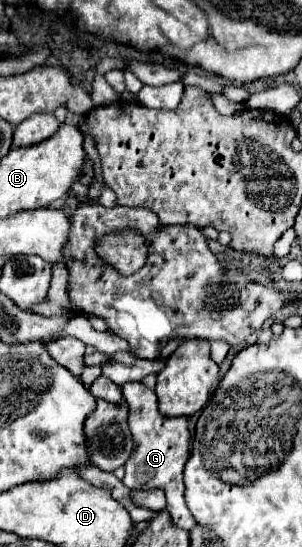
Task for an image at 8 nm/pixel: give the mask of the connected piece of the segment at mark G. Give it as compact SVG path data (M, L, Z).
M128 382L122 386L122 394L130 406L130 430L134 434L136 448L132 456L126 462L126 474L124 474L124 486L130 490L156 490L162 488L168 498L166 510L170 512L170 520L174 526L180 526L184 530L192 530L194 518L186 510L188 506L184 504L184 482L182 482L182 470L184 464L190 456L190 430L188 430L188 420L184 416L178 418L168 418L162 416L158 410L158 400L156 394L146 388L142 382Z

